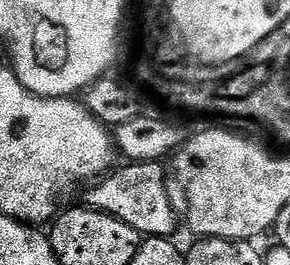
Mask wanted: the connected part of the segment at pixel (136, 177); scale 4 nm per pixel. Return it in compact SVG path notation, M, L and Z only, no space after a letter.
M130 162L125 166L127 168L119 167L101 177L89 189L91 192L84 200L85 207L106 212L120 222L128 222L128 226L141 232L143 237L173 237L175 235L173 232L178 228L178 220L180 224L180 216L179 213L178 216L174 213L174 208L170 205L170 192L166 189L166 172L162 169L163 165L158 162L153 164Z

